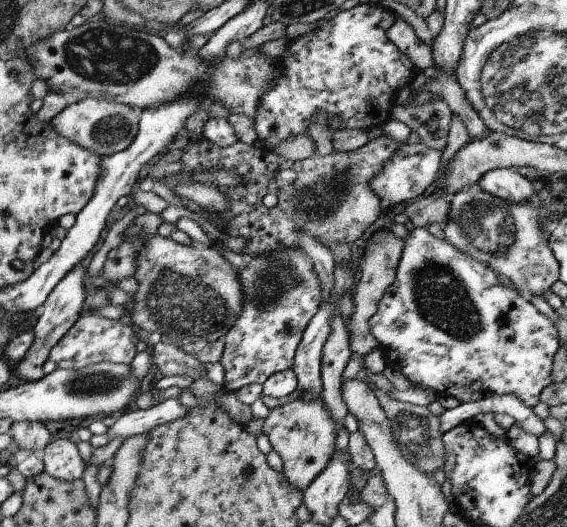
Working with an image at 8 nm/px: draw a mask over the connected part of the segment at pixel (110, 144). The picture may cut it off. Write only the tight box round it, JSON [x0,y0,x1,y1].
[49,98,139,157]

